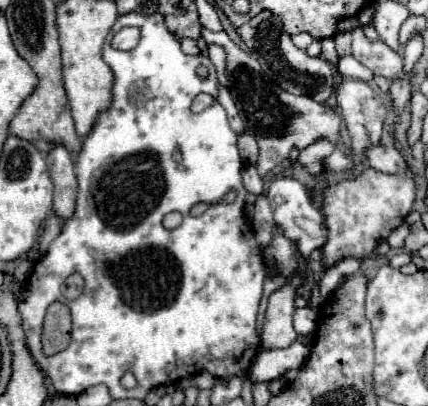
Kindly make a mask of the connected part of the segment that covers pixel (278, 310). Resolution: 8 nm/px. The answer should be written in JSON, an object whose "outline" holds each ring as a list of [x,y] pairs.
{"outline":[[[305,270],[291,278],[287,287],[277,289],[269,297],[267,313],[265,313],[265,325],[263,325],[263,347],[265,349],[283,349],[295,343],[297,333],[293,329],[293,299],[297,289],[305,281]]]}

